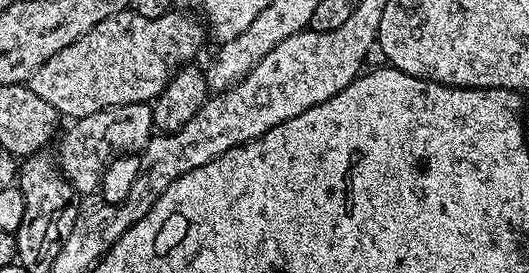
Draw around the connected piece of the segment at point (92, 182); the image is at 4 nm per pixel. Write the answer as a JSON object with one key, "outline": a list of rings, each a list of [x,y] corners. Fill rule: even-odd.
{"outline":[[[134,103],[89,113],[89,117],[74,120],[70,126],[67,132],[62,132],[63,144],[59,147],[57,162],[68,183],[73,185],[73,189],[79,192],[80,196],[84,196],[96,194],[100,190],[107,166],[119,154],[134,156],[145,149],[153,136],[155,122],[148,104]]]}

